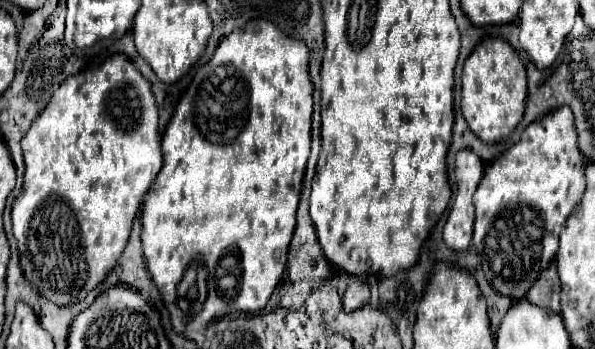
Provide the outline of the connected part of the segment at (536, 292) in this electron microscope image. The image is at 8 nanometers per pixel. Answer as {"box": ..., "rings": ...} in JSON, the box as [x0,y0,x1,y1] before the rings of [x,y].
{"box":[526,262,560,312],"rings":[[[554,262],[542,272],[534,288],[530,288],[526,296],[532,304],[548,308],[552,312],[560,312],[560,280],[554,268]]]}

